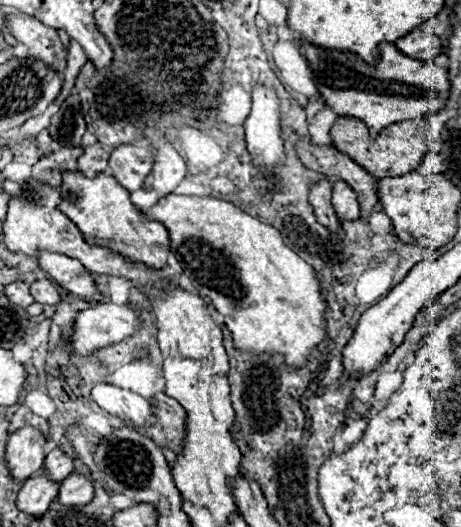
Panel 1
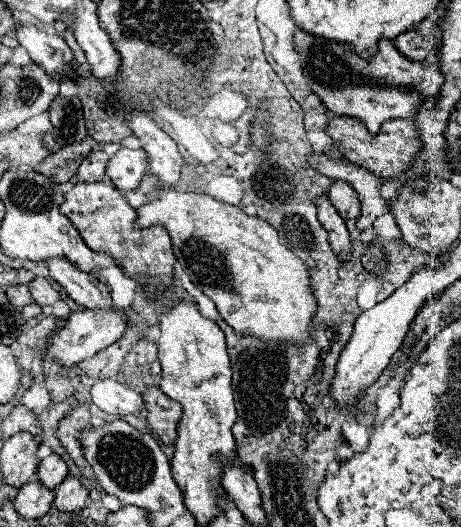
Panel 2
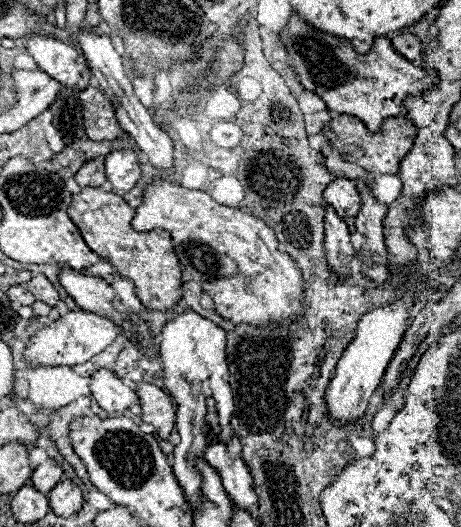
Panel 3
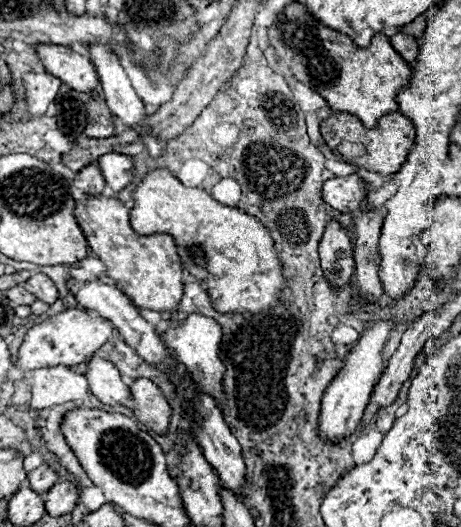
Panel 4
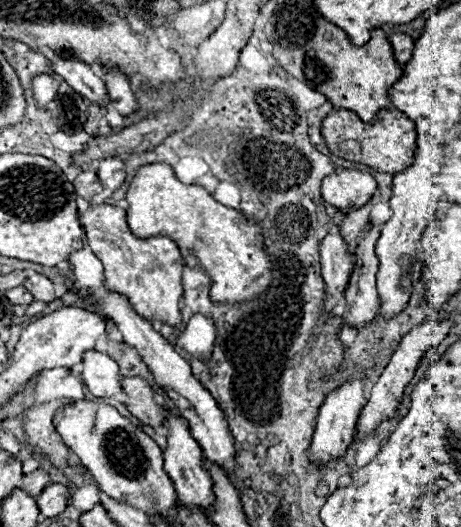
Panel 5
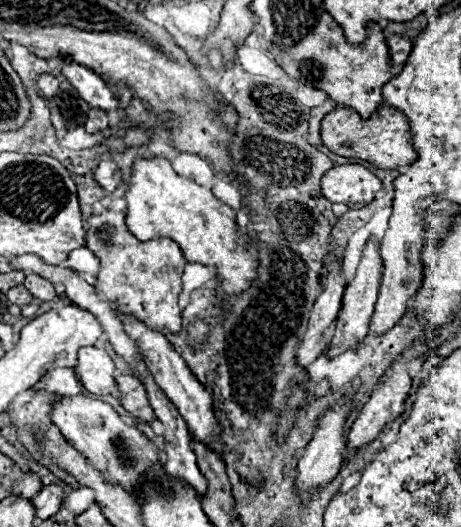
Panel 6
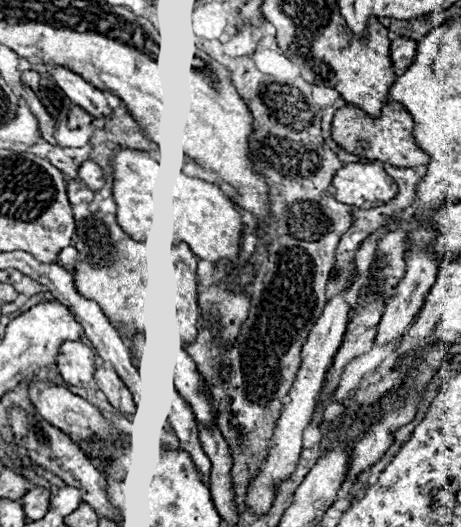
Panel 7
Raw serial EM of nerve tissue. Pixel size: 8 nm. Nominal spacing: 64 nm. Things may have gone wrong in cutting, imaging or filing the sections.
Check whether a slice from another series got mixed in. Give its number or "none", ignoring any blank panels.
none

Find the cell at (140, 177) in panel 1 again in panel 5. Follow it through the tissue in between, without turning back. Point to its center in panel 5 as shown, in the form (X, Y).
(111, 172)

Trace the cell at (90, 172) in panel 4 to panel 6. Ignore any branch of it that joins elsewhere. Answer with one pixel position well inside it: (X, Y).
(89, 191)

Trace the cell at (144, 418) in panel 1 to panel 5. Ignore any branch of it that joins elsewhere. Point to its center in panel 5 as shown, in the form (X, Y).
(100, 374)

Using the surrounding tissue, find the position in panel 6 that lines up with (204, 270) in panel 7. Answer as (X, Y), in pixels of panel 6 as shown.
(193, 268)

